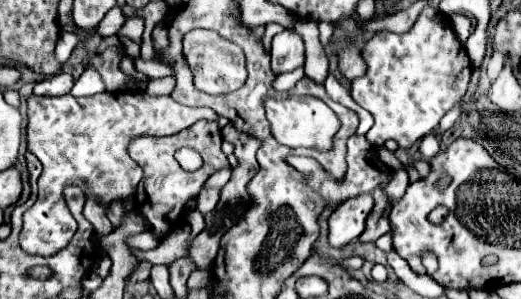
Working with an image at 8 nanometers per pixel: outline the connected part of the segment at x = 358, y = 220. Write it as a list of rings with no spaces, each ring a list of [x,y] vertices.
[[[360,194],[356,198],[344,200],[330,216],[328,240],[332,246],[346,246],[364,232],[364,222],[374,208],[374,196]]]

